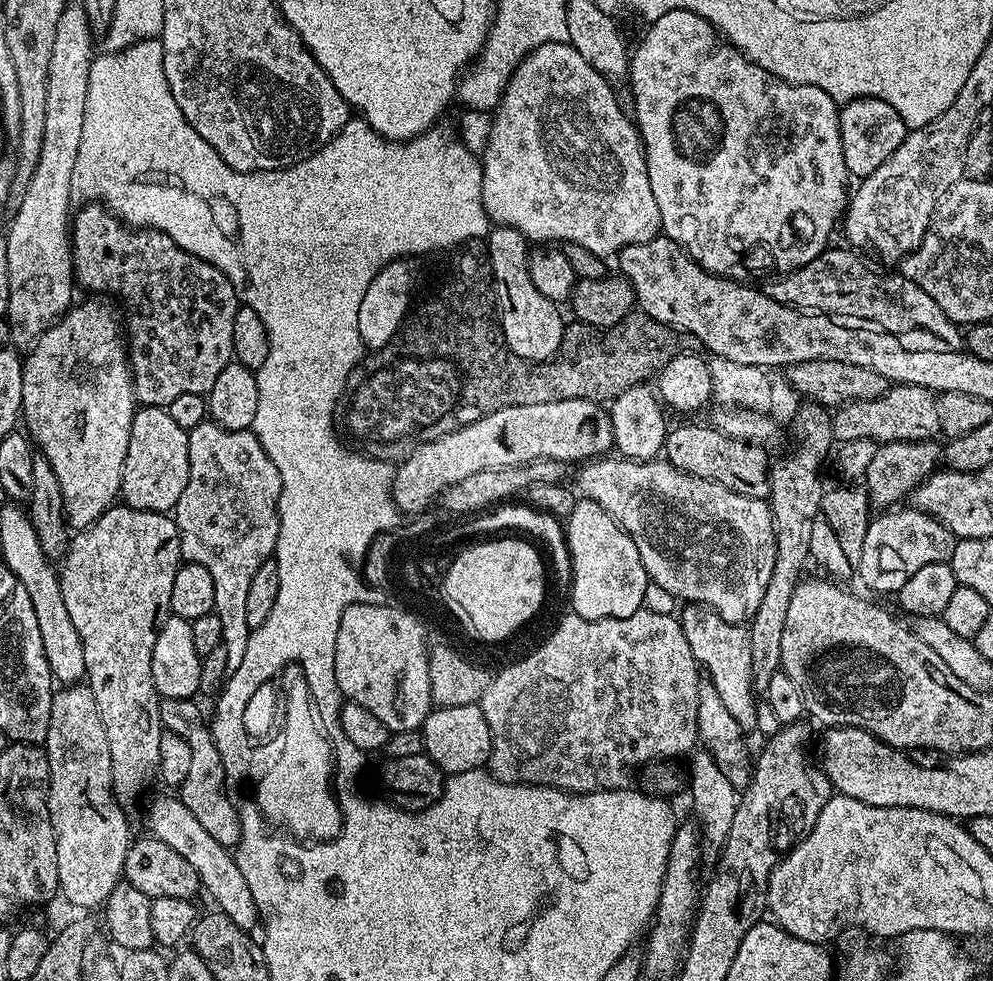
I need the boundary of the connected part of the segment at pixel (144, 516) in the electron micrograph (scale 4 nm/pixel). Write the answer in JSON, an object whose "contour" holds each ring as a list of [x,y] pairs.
{"contour":[[[113,506],[105,510],[90,528],[81,528],[69,539],[68,550],[63,553],[64,569],[59,569],[62,602],[70,614],[70,622],[74,622],[74,630],[78,630],[78,638],[82,642],[82,672],[88,675],[87,687],[92,689],[98,702],[98,714],[102,714],[102,726],[106,726],[106,742],[110,742],[110,762],[112,763],[112,794],[117,804],[125,810],[131,810],[144,796],[144,791],[157,779],[160,771],[160,738],[162,727],[159,718],[159,702],[161,695],[156,691],[152,677],[152,655],[158,625],[161,623],[160,611],[165,611],[170,602],[170,592],[174,590],[174,576],[182,563],[180,555],[180,535],[175,519],[171,515],[150,510],[138,510],[127,506]]]}

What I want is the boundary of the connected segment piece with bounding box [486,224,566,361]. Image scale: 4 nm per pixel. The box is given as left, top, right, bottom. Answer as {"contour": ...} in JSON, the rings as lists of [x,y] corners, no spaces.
{"contour":[[[501,224],[489,231],[486,243],[488,245],[488,261],[492,263],[494,296],[498,301],[498,315],[510,350],[514,350],[514,354],[518,354],[523,360],[551,360],[559,352],[560,344],[564,340],[566,320],[560,317],[560,312],[556,309],[559,307],[550,298],[546,298],[546,294],[542,294],[542,290],[538,290],[538,286],[534,284],[528,273],[528,261],[530,259],[528,237],[521,234],[517,228]]]}

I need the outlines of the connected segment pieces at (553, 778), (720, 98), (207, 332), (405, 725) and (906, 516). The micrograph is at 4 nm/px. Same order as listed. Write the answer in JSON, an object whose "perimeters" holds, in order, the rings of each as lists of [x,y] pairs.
{"perimeters":[[[[641,610],[630,614],[630,618],[610,618],[609,620],[587,620],[581,616],[575,614],[568,614],[568,617],[557,626],[552,632],[552,637],[548,636],[544,640],[546,647],[543,651],[536,653],[532,656],[527,663],[520,664],[520,667],[511,668],[511,671],[504,672],[504,675],[500,676],[500,680],[496,684],[492,684],[490,691],[487,692],[486,697],[483,697],[478,702],[482,714],[486,714],[486,722],[490,722],[490,734],[492,735],[492,753],[488,759],[486,768],[487,771],[492,773],[495,780],[501,780],[507,784],[545,784],[547,788],[560,788],[564,792],[605,792],[611,788],[630,788],[633,787],[634,781],[632,779],[636,776],[636,768],[643,769],[645,766],[651,765],[653,762],[664,762],[669,758],[676,758],[672,756],[684,756],[687,757],[689,753],[697,747],[700,735],[698,734],[698,698],[700,697],[700,686],[702,683],[701,665],[696,663],[694,654],[690,650],[690,642],[686,642],[686,634],[682,634],[682,626],[679,619],[675,615],[667,616],[666,614],[654,614],[647,610]]],[[[670,10],[666,14],[662,14],[662,18],[651,21],[647,25],[648,33],[644,36],[644,41],[640,45],[635,45],[634,51],[630,56],[630,81],[632,80],[632,100],[636,103],[636,112],[634,111],[634,123],[640,129],[640,140],[644,144],[644,157],[648,163],[648,173],[650,174],[650,186],[654,190],[654,198],[658,201],[658,210],[660,211],[660,227],[663,235],[673,240],[675,244],[680,245],[696,263],[701,264],[708,272],[715,273],[716,276],[727,276],[730,280],[747,281],[748,272],[776,272],[775,274],[787,274],[798,270],[802,266],[806,266],[814,258],[818,258],[829,247],[828,239],[832,236],[832,231],[837,231],[838,225],[842,220],[842,213],[845,211],[846,205],[850,199],[850,184],[848,188],[848,180],[850,181],[850,173],[846,166],[846,158],[842,158],[842,138],[840,137],[840,108],[838,102],[834,98],[830,98],[830,94],[826,94],[826,90],[818,90],[818,86],[806,86],[805,84],[791,84],[782,78],[778,78],[774,74],[770,74],[770,70],[764,70],[762,66],[753,64],[752,61],[746,59],[744,53],[739,48],[735,48],[733,44],[728,43],[727,39],[716,29],[716,27],[706,18],[702,18],[698,14],[694,14],[690,10]]],[[[88,202],[83,205],[85,208],[80,213],[75,213],[74,219],[70,224],[70,239],[72,242],[72,275],[75,283],[85,288],[88,294],[104,294],[100,292],[109,292],[112,296],[121,296],[124,304],[128,307],[128,324],[126,320],[126,340],[130,345],[130,363],[132,366],[132,385],[136,395],[137,405],[147,406],[150,408],[167,409],[174,398],[181,394],[198,394],[204,396],[212,389],[214,382],[218,382],[218,374],[226,370],[228,364],[233,363],[234,357],[234,314],[242,306],[242,301],[237,293],[236,287],[210,262],[182,250],[174,238],[170,238],[164,232],[158,231],[157,228],[134,228],[130,224],[125,224],[119,216],[112,215],[103,203]]],[[[392,602],[385,604],[352,604],[342,614],[334,652],[334,674],[338,674],[338,686],[351,703],[366,706],[378,722],[388,727],[389,733],[414,732],[423,729],[424,719],[433,711],[430,671],[426,666],[424,637],[414,614],[407,608],[395,608]]],[[[909,506],[905,512],[888,510],[871,521],[866,530],[866,542],[862,542],[862,558],[858,577],[868,588],[876,592],[899,593],[911,576],[918,574],[922,566],[946,564],[951,561],[957,537],[942,522],[933,516]]]]}

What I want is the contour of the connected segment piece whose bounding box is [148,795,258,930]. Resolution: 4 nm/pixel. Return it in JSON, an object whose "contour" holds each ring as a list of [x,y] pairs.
{"contour":[[[175,795],[158,797],[148,812],[148,824],[152,827],[151,835],[155,839],[166,842],[166,846],[178,850],[178,854],[182,854],[186,862],[194,866],[203,891],[205,893],[208,891],[212,895],[212,900],[216,903],[213,905],[219,911],[226,913],[230,922],[234,922],[234,926],[245,930],[255,929],[258,905],[254,894],[250,894],[250,886],[246,882],[246,877],[242,875],[235,855],[206,832],[205,827],[179,798]]]}

